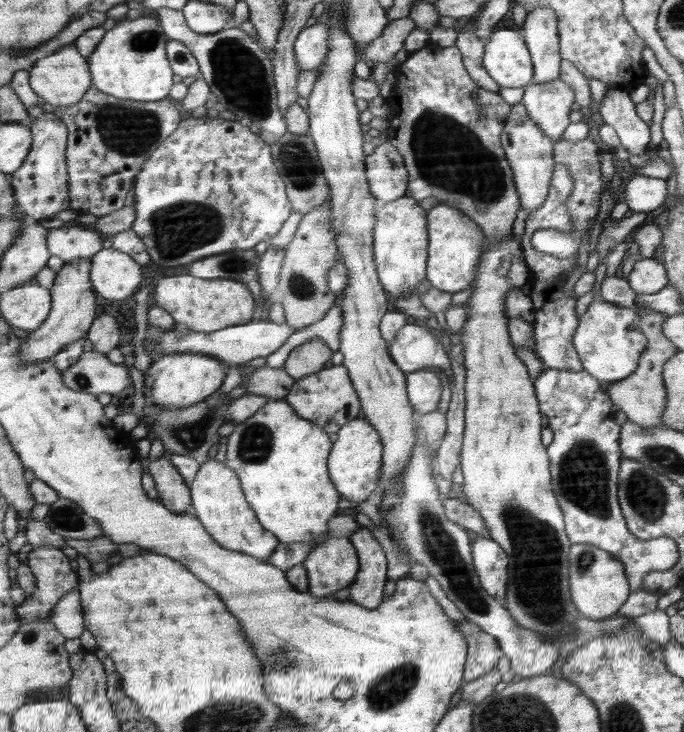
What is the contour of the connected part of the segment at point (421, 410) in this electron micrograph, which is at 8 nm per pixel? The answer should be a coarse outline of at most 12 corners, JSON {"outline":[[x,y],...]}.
{"outline":[[433,371],[407,373],[418,414],[437,410],[442,382]]}

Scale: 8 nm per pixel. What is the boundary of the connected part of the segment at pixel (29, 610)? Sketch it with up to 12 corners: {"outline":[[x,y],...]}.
{"outline":[[62,548],[29,552],[39,586],[16,605],[24,623],[52,620],[80,576]]}

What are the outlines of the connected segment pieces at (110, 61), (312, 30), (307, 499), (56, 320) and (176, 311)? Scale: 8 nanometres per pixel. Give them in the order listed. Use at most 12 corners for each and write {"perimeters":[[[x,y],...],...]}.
{"perimeters":[[[132,14],[90,57],[95,87],[161,101],[179,81],[160,18]],[[328,24],[304,27],[295,42],[299,71],[328,56]],[[285,399],[235,424],[225,464],[264,529],[325,540],[322,427]],[[94,257],[66,262],[50,317],[20,349],[24,366],[88,336]],[[165,277],[158,306],[215,333],[257,315],[256,290],[228,278]]]}

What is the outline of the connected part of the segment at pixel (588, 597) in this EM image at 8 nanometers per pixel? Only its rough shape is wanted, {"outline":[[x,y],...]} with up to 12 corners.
{"outline":[[571,544],[570,591],[581,617],[616,614],[631,593],[623,562]]}

